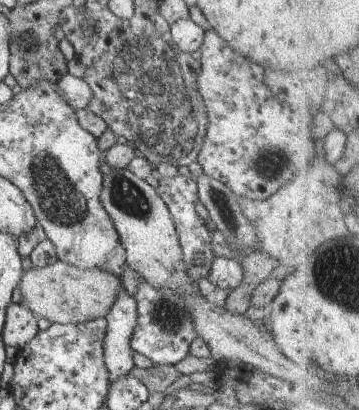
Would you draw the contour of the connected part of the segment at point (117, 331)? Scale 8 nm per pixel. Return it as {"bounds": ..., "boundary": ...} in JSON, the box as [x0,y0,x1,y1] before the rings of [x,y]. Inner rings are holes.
{"bounds":[104,289,137,383],"boundary":[[[121,289],[117,301],[104,317],[107,319],[104,339],[104,361],[110,383],[129,375],[135,369],[131,336],[137,327],[136,299]]]}

